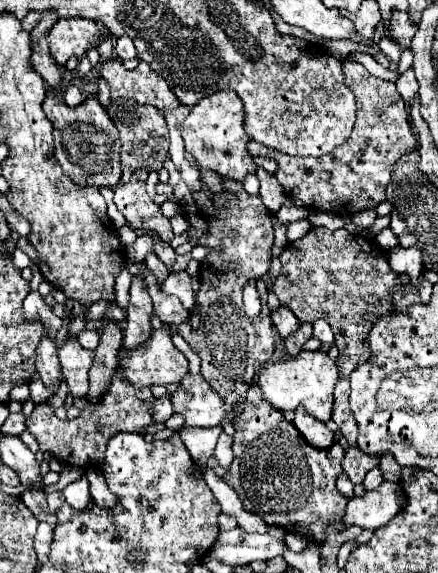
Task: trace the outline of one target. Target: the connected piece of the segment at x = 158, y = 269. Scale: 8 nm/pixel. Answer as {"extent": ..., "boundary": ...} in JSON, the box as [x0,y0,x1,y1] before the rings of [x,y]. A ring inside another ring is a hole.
{"extent":[145,253,169,283],"boundary":[[[151,253],[147,259],[145,259],[145,265],[147,265],[147,267],[153,271],[153,275],[157,277],[157,281],[159,281],[159,283],[163,283],[163,281],[167,279],[169,269],[167,269],[167,267],[165,267],[165,265],[163,265],[163,263],[161,263],[161,261],[159,261],[159,259],[153,255],[153,253]]]}

